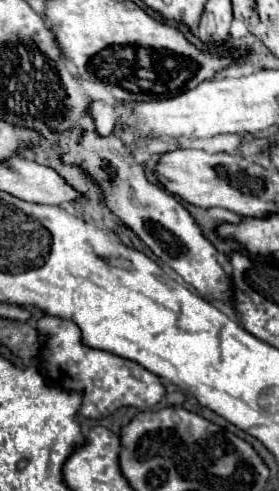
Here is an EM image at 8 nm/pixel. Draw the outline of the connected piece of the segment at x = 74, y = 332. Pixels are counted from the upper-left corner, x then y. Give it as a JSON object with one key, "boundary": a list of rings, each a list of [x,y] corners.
{"boundary":[[[44,316],[42,320],[38,320],[36,330],[48,336],[46,346],[40,352],[40,368],[48,384],[64,390],[82,390],[84,400],[80,414],[84,418],[106,418],[120,406],[134,406],[144,410],[162,400],[164,386],[160,384],[160,378],[156,374],[134,360],[86,346],[82,342],[80,328],[72,320]]]}

